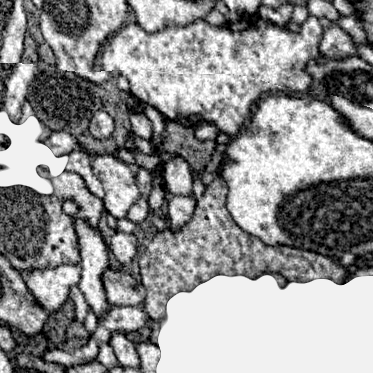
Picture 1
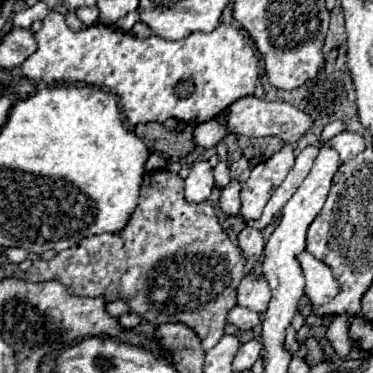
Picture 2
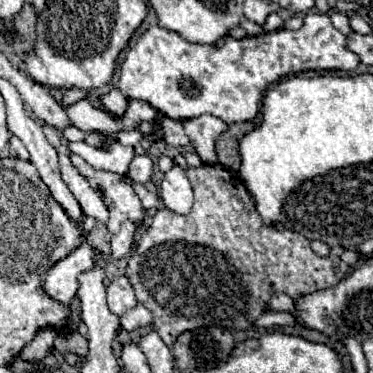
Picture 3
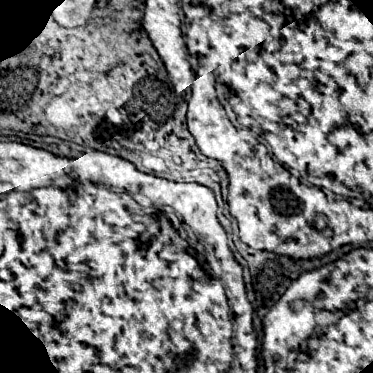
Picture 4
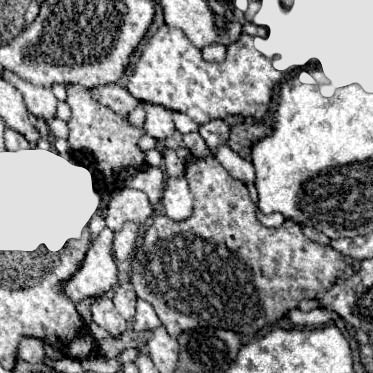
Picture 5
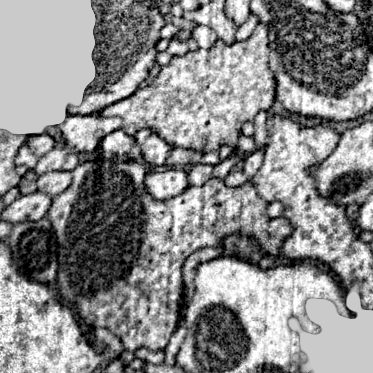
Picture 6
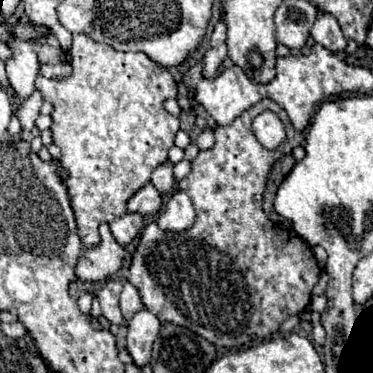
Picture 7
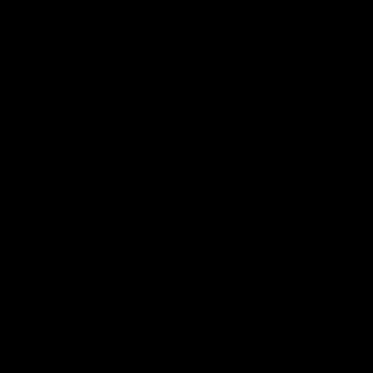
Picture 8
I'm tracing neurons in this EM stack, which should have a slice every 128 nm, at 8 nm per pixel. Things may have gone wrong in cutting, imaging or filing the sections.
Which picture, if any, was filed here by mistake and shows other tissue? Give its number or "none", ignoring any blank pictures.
4

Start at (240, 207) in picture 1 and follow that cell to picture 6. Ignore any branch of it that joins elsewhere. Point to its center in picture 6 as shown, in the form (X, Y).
(274, 330)

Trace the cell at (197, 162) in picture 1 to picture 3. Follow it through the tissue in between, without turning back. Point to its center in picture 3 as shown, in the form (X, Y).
(229, 156)

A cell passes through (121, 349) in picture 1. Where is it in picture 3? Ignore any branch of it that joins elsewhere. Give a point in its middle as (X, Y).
(133, 359)

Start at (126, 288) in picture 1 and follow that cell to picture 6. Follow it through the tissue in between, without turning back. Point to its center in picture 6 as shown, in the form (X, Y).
(57, 160)

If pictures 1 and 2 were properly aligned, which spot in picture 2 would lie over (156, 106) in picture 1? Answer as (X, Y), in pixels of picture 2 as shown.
(225, 104)

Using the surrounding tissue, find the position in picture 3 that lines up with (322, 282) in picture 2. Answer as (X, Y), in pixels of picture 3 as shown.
(50, 282)

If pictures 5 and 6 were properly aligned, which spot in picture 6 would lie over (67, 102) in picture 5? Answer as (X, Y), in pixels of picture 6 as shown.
(239, 50)

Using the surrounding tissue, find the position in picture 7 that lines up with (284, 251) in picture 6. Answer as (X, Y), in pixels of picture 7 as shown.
(287, 128)

